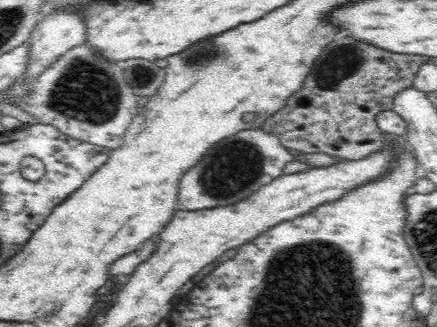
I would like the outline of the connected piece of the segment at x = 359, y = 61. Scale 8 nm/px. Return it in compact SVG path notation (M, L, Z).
M335 32L317 52L301 88L261 128L277 135L279 143L290 151L361 156L388 136L375 125L373 114L389 109L389 96L412 84L413 72L421 60L421 55L389 52Z

